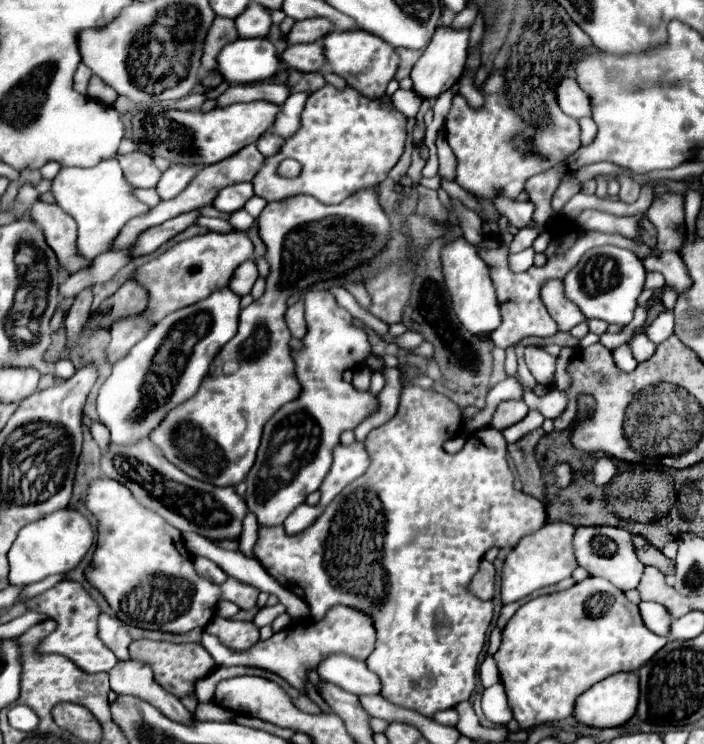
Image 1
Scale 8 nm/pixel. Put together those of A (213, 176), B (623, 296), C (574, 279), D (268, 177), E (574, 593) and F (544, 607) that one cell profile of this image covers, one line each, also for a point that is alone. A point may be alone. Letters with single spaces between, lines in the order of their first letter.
A
B C
D
E F

